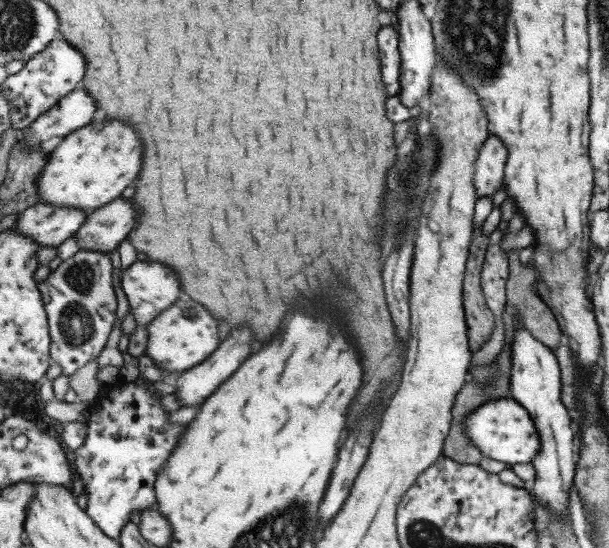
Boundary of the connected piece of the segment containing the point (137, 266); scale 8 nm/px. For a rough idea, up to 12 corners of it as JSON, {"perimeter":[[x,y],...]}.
{"perimeter":[[137,261],[122,286],[138,324],[151,326],[183,296],[175,268]]}

